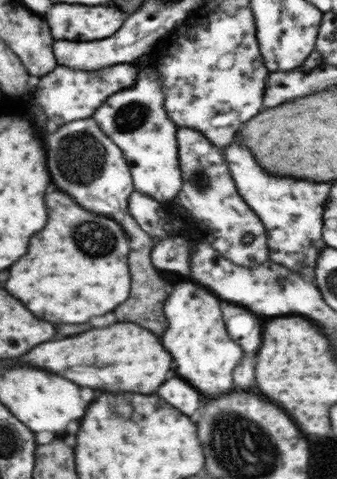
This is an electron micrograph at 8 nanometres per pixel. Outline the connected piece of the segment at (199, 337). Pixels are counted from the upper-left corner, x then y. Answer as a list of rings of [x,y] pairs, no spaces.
[[[189,282],[175,284],[173,288],[175,292],[167,296],[167,324],[171,324],[171,328],[163,334],[163,344],[167,344],[167,352],[175,356],[175,372],[189,386],[209,398],[225,395],[234,386],[231,376],[241,360],[241,348],[229,340],[225,332],[219,300]]]

